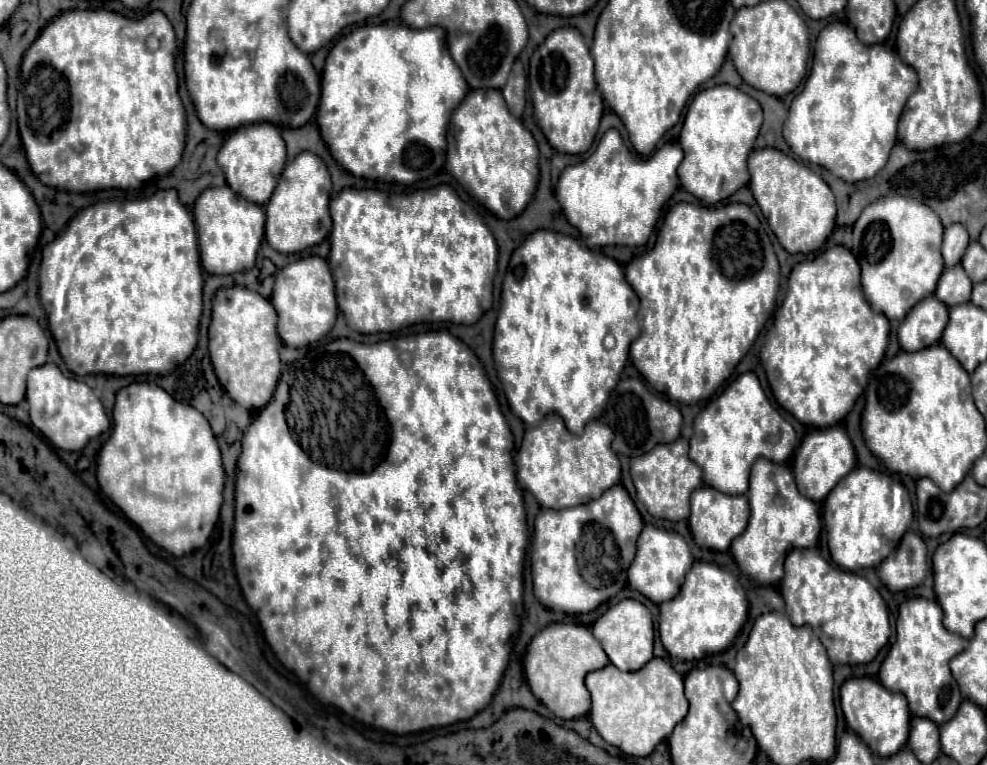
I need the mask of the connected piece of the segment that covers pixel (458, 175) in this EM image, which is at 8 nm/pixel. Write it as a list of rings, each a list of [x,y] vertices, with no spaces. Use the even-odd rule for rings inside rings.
[[[472,89],[452,113],[446,131],[446,171],[500,219],[514,219],[538,183],[538,145],[532,133],[508,111],[498,89]]]

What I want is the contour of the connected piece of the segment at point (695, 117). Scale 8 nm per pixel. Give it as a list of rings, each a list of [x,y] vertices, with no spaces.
[[[716,85],[696,93],[680,131],[684,161],[678,167],[680,185],[700,201],[714,205],[748,185],[746,159],[762,125],[762,109],[756,99],[730,85]]]

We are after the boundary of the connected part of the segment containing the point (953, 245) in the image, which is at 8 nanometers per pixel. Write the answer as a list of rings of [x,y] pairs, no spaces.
[[[954,223],[944,229],[944,241],[942,241],[942,255],[946,267],[958,265],[960,257],[964,255],[964,249],[968,247],[968,233],[964,225]]]

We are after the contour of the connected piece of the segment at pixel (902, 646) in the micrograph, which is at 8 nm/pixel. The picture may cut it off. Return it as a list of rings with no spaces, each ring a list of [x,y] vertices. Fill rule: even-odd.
[[[914,597],[900,605],[896,619],[896,643],[882,661],[878,679],[888,691],[902,693],[908,699],[912,715],[928,717],[940,725],[954,717],[962,701],[948,663],[954,655],[964,651],[964,639],[944,629],[942,609],[938,607],[940,605],[936,601],[928,601],[924,597]]]

